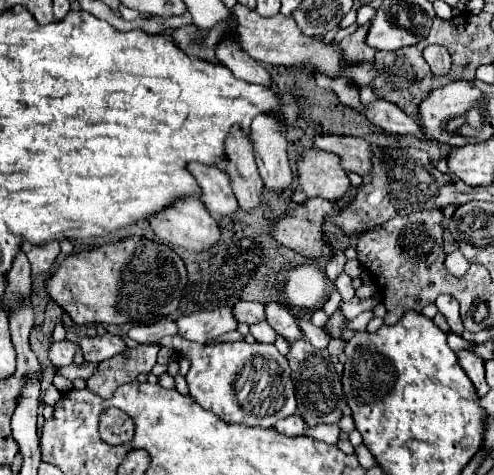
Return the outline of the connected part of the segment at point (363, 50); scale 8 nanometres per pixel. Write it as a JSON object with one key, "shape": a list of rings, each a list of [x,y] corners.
{"shape":[[[367,22],[365,26],[359,26],[351,36],[341,40],[341,50],[345,56],[345,62],[365,62],[365,60],[373,60],[375,58],[375,50],[365,42],[367,32],[371,28],[371,22]]]}

